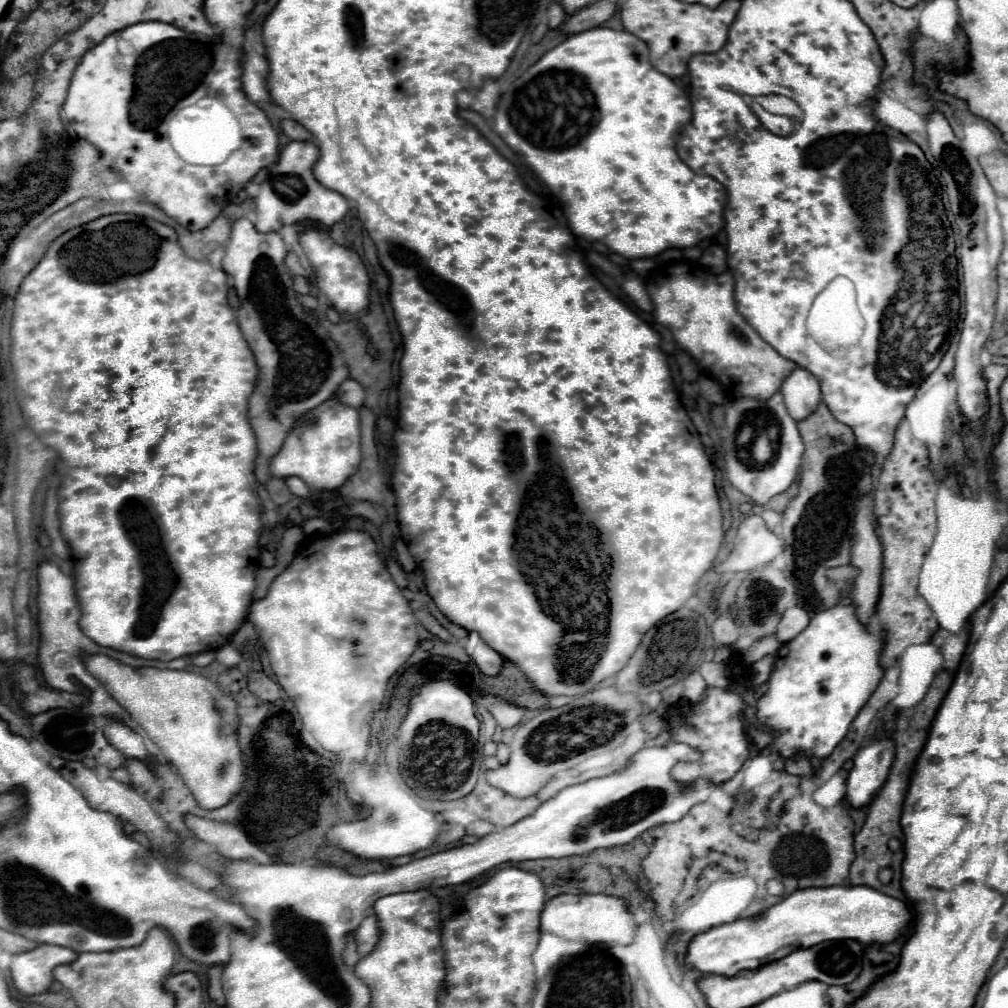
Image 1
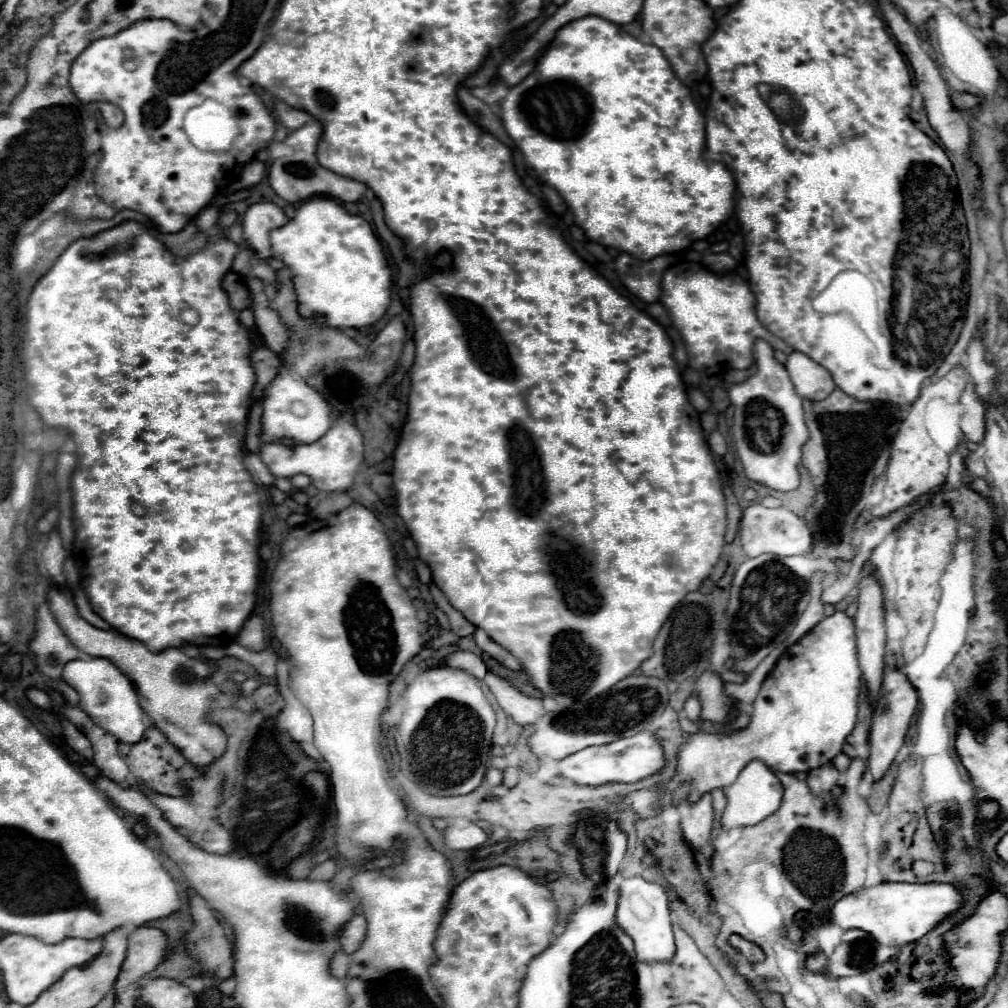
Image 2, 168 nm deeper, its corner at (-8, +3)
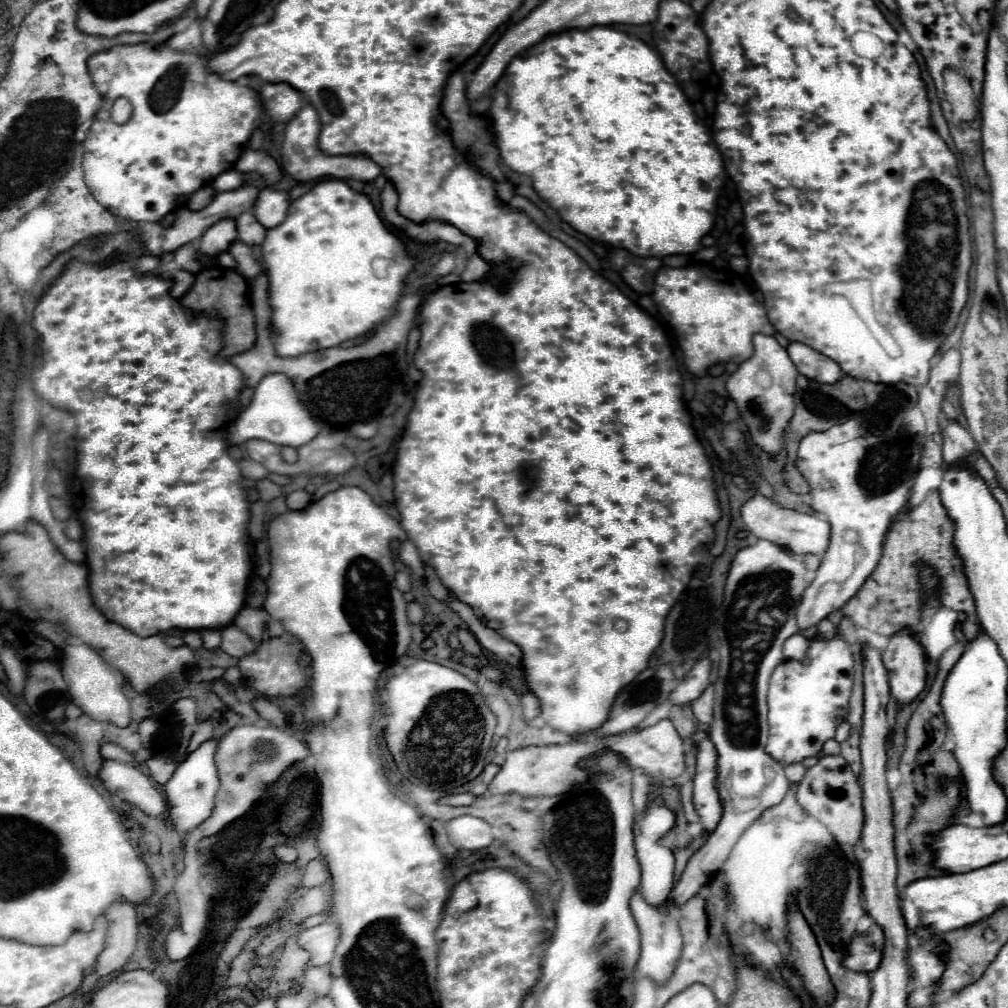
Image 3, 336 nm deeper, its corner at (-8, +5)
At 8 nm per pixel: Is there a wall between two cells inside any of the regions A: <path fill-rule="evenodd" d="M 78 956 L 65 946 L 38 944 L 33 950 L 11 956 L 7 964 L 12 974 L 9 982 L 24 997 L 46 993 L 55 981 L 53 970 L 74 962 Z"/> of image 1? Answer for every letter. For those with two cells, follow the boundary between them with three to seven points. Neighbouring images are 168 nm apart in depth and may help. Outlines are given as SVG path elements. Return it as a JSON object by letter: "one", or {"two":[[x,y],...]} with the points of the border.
{"A":"one"}

